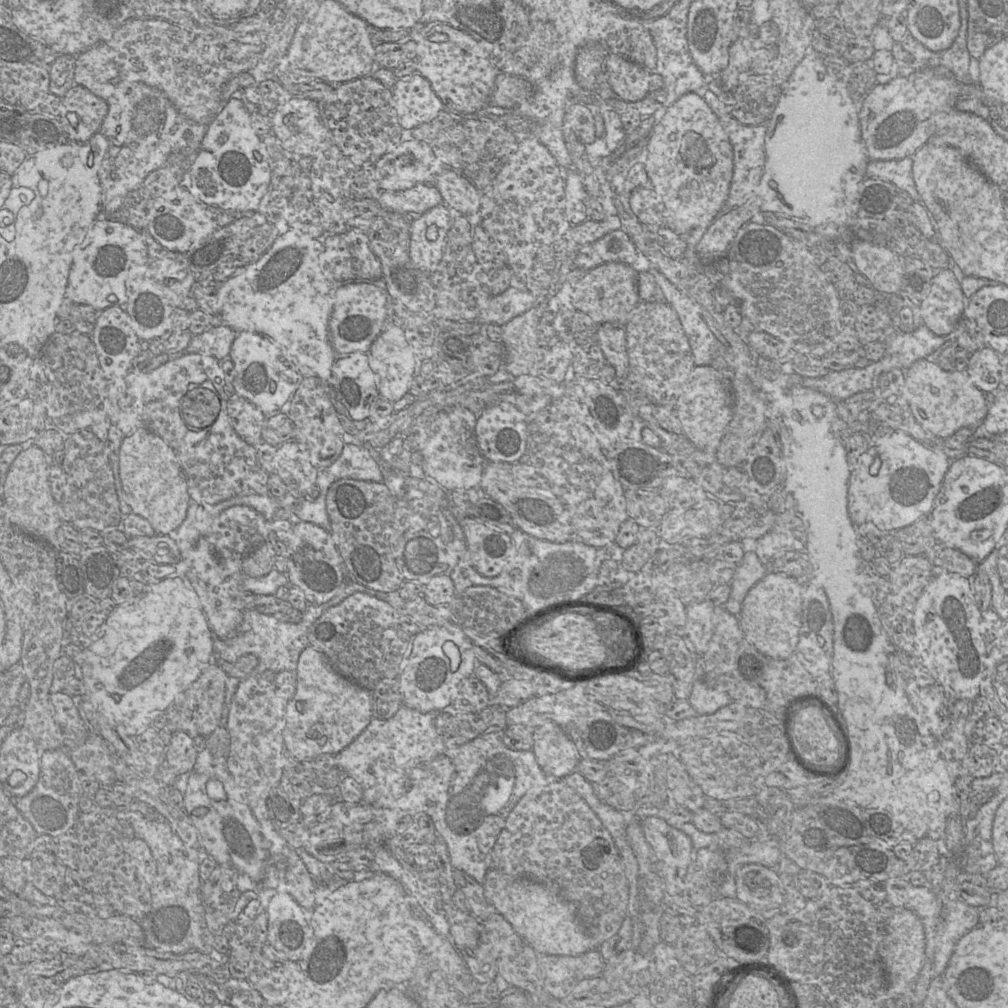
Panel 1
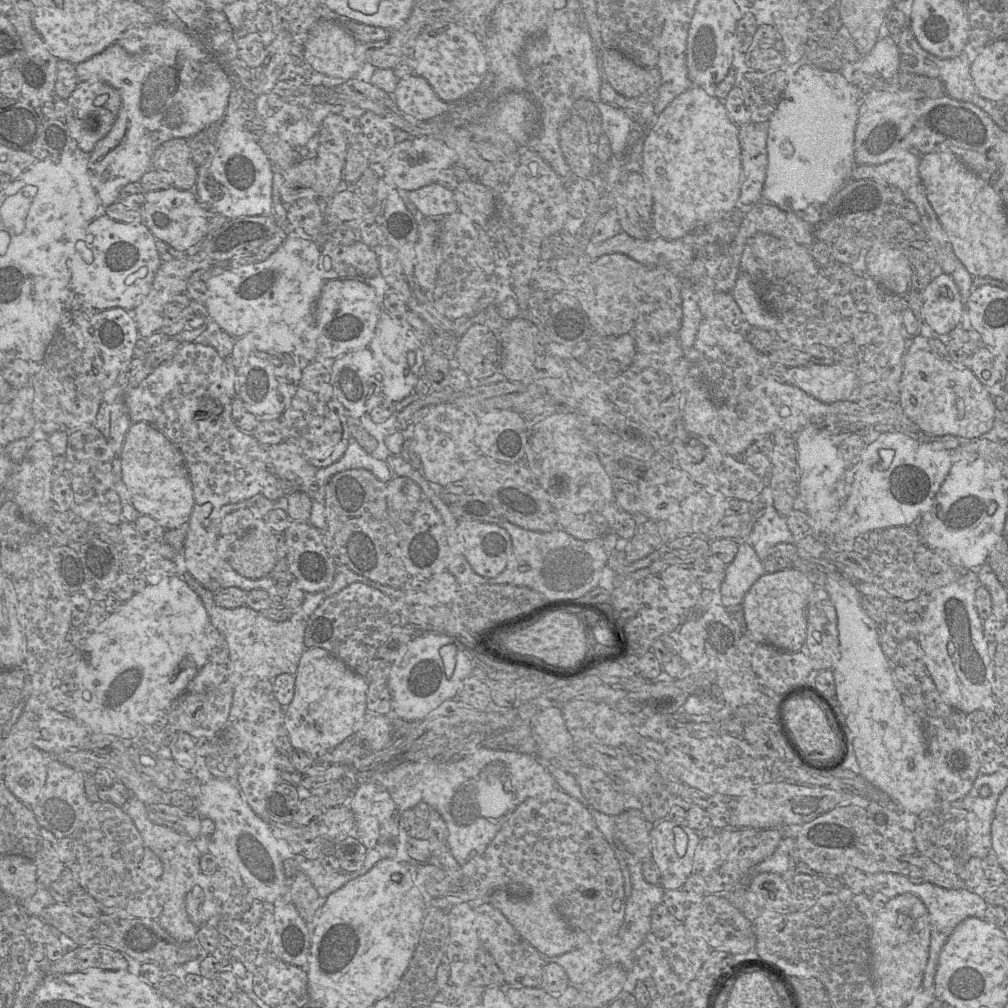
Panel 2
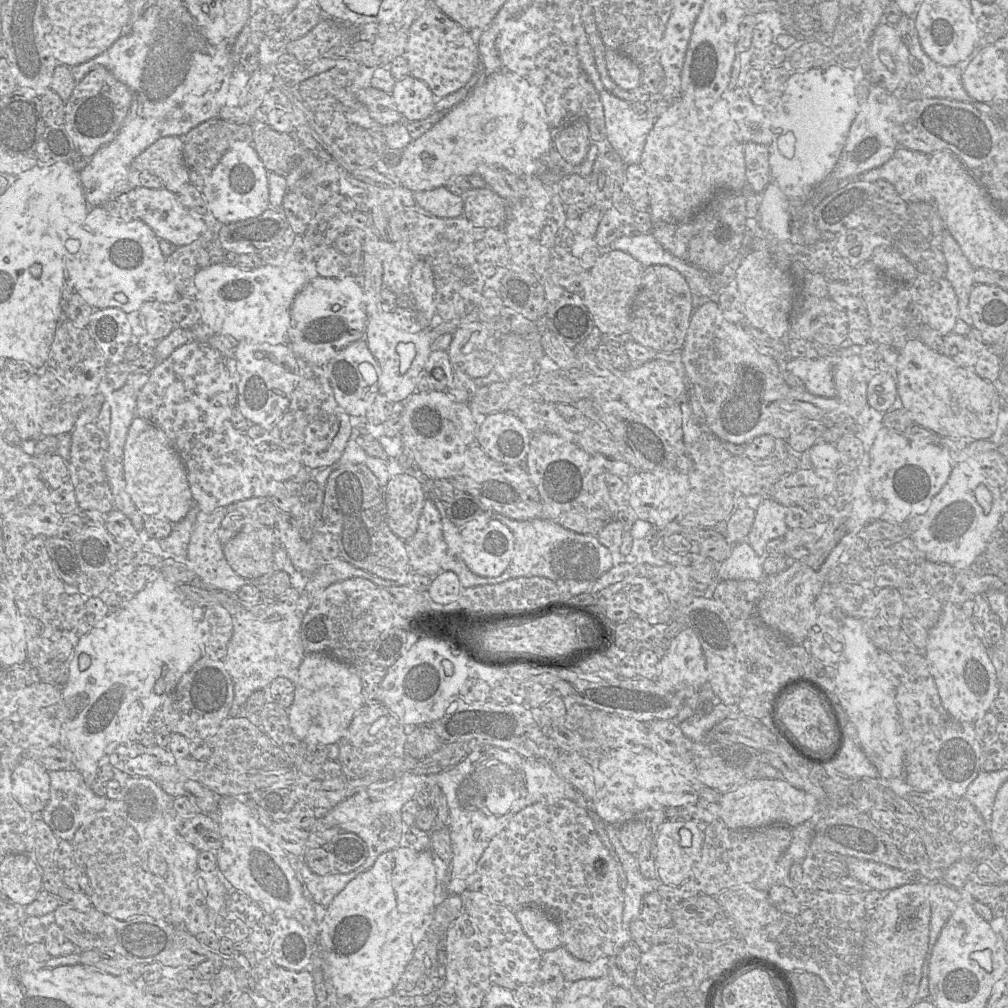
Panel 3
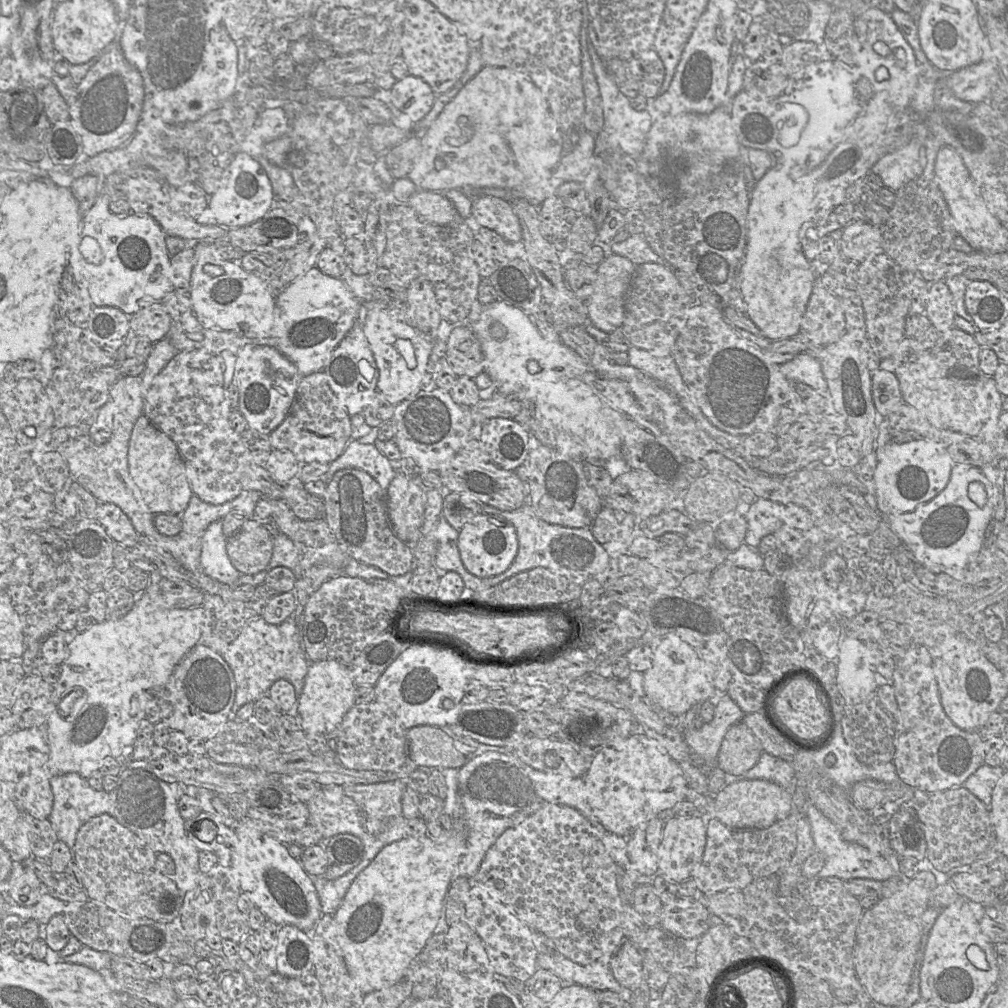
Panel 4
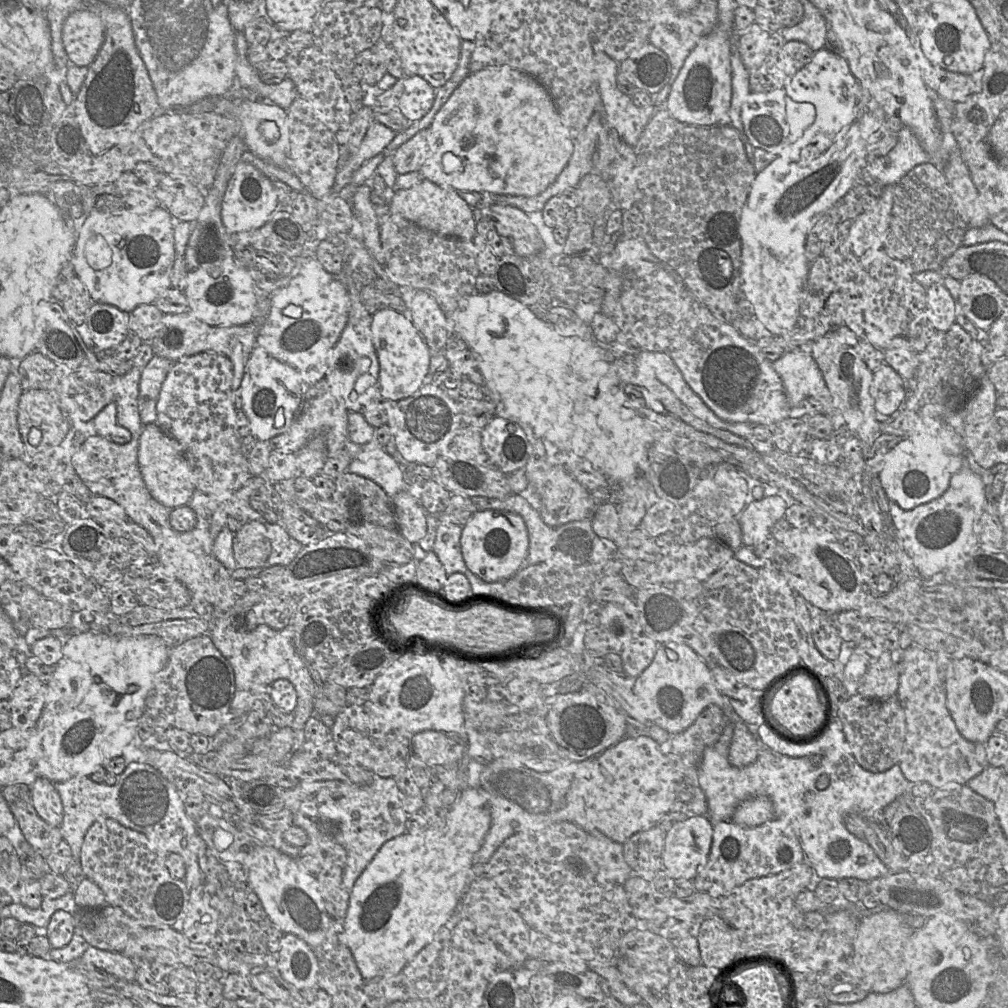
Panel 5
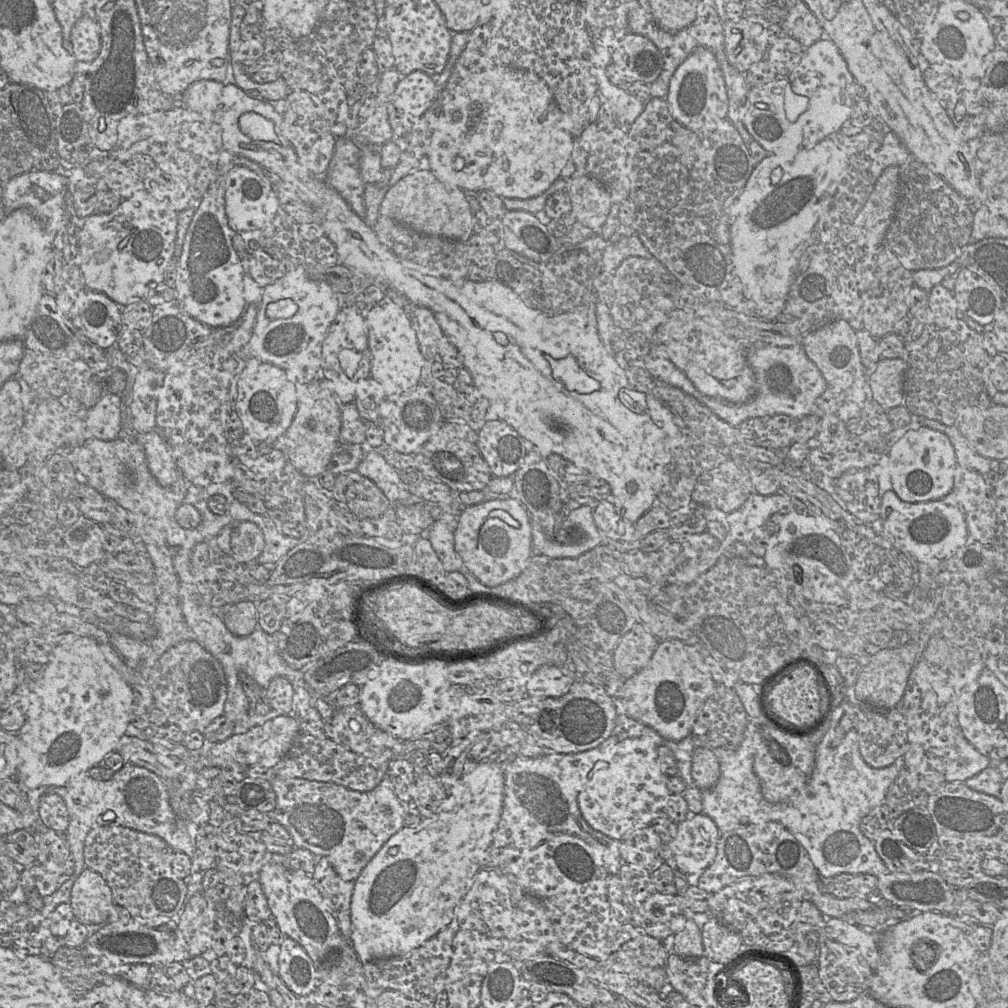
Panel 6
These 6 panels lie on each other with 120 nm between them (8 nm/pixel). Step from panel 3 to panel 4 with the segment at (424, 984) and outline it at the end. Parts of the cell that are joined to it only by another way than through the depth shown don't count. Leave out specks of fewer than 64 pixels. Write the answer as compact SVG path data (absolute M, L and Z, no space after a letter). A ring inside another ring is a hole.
M465 877L454 878L443 900L440 919L434 930L435 934L446 934L461 917L463 903L471 888L471 880Z

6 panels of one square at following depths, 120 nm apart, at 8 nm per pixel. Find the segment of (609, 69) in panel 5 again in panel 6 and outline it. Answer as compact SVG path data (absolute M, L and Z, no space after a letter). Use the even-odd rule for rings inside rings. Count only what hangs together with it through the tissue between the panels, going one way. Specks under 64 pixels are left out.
M611 59L603 61L605 64L594 65L598 73L598 81L601 91L601 105L603 102L611 104L616 124L625 132L628 132L634 121L643 112L646 102L632 96L629 92L613 85L607 76L607 67Z

